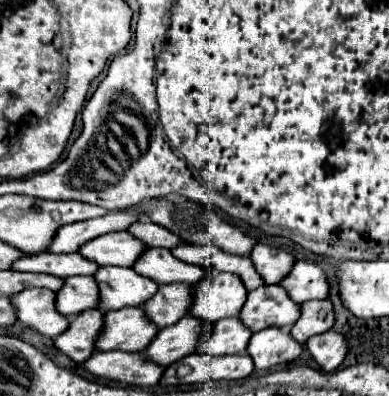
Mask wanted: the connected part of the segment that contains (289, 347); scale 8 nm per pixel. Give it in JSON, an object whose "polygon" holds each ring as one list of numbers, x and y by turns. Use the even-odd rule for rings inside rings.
{"polygon":[[265,328,251,336,247,354,253,358,255,370,269,370,277,364,295,360,301,354,301,344,297,344,291,334,281,328]]}

